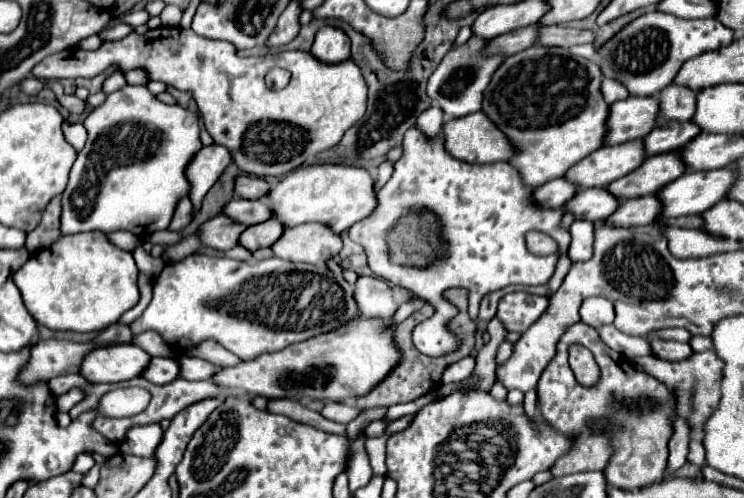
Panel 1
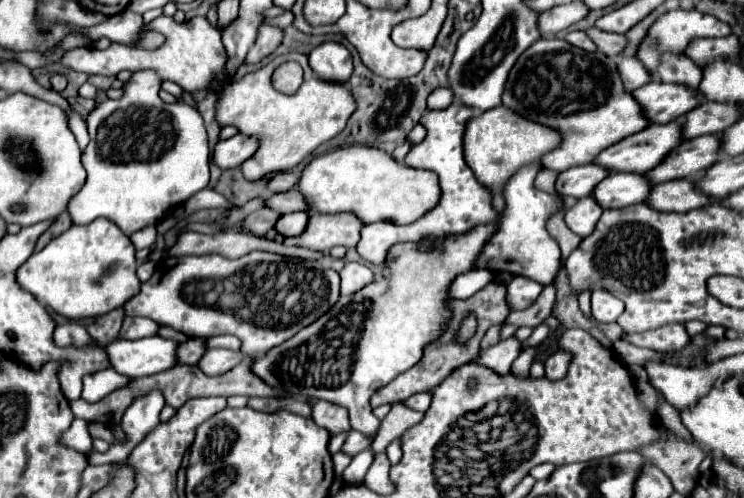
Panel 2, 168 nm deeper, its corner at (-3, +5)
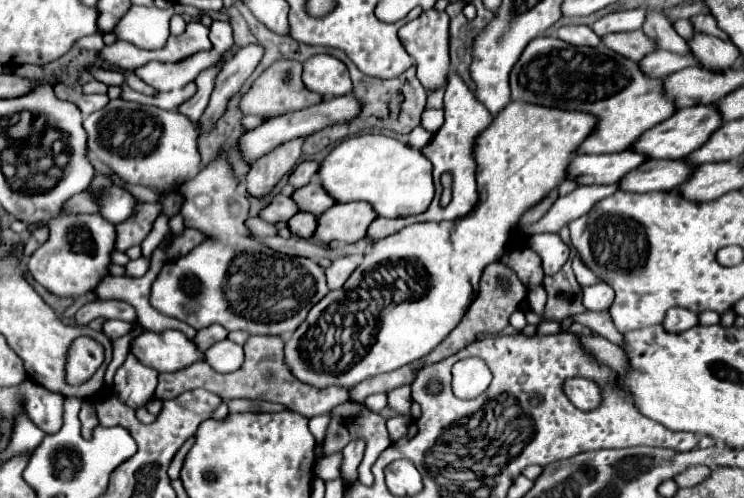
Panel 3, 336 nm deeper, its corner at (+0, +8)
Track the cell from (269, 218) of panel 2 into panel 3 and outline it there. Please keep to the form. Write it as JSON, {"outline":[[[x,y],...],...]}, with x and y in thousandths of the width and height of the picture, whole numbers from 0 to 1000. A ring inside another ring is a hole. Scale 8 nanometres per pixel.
{"outline":[[[371,392],[371,396],[366,400],[366,408],[363,408],[358,420],[352,420],[349,436],[352,436],[355,444],[360,444],[360,448],[376,448],[376,444],[384,448],[384,444],[392,440],[401,424],[403,424],[403,420],[401,420],[401,412],[395,408],[392,396]]]}

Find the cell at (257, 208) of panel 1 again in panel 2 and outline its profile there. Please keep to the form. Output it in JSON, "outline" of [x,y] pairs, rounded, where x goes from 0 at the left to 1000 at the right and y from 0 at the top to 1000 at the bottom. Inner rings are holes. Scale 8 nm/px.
{"outline":[[[399,382],[367,390],[367,394],[356,398],[356,414],[364,418],[364,422],[372,422],[372,430],[402,426],[402,422],[410,422],[413,426],[413,410],[410,410],[410,402],[405,398],[405,390]]]}

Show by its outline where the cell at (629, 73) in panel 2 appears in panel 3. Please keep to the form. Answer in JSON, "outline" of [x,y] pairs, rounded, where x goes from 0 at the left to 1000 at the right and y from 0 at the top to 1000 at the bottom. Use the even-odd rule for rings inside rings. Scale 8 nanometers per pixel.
{"outline":[[[879,102],[860,122],[863,143],[872,155],[898,155],[930,131],[938,131],[938,118],[933,118],[930,106],[911,110],[903,102]]]}

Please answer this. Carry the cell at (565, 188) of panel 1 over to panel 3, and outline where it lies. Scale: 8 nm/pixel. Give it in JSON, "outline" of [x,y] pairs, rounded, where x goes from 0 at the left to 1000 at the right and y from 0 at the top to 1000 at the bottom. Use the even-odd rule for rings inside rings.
{"outline":[[[836,303],[836,307],[823,307],[823,311],[774,311],[772,323],[763,335],[763,351],[777,363],[777,371],[820,371],[831,367],[836,351],[847,347],[852,335],[860,335],[868,327],[871,315],[860,311],[858,303]]]}

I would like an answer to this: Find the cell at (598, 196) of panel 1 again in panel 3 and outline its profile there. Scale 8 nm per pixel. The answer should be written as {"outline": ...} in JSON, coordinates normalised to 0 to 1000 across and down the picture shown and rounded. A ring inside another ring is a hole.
{"outline":[[[874,319],[863,335],[847,343],[836,363],[833,376],[849,388],[871,388],[871,384],[903,384],[911,371],[922,367],[933,343],[933,331],[922,319],[901,323],[901,319]]]}

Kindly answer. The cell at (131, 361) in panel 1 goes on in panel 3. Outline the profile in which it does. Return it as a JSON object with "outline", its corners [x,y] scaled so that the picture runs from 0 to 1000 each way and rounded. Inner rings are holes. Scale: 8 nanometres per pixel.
{"outline":[[[194,665],[180,681],[175,709],[180,709],[194,733],[210,741],[212,749],[242,745],[263,725],[274,721],[274,709],[242,665],[202,669]]]}

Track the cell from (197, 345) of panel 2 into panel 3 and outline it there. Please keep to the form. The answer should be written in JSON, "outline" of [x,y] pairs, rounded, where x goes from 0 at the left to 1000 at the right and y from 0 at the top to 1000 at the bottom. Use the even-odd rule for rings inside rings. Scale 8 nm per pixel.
{"outline":[[[282,653],[282,657],[266,665],[261,689],[266,693],[269,705],[277,705],[280,697],[285,697],[288,689],[293,689],[293,685],[298,685],[298,681],[304,681],[304,677],[306,677],[306,665],[304,665],[301,657],[296,657],[296,653]]]}

